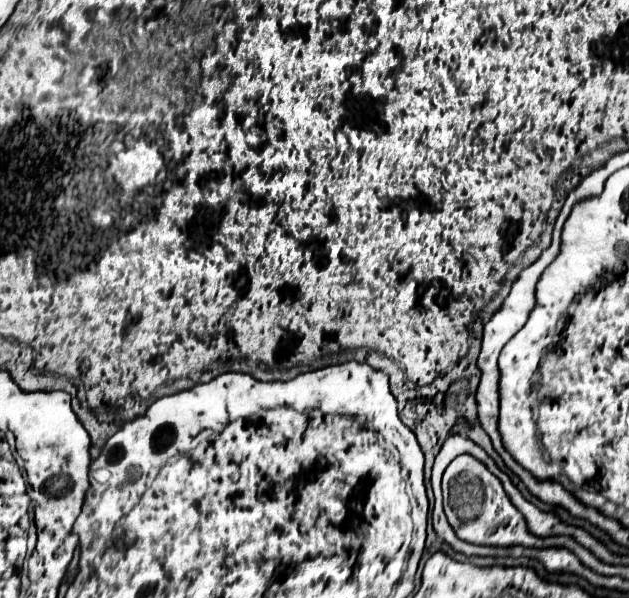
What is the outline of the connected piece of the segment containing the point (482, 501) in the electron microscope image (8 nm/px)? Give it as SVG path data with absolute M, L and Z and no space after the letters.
M461 454L447 466L443 474L443 498L445 498L443 504L445 504L447 520L457 532L457 536L465 542L489 544L489 546L521 544L524 547L536 548L565 546L576 556L579 554L579 546L571 544L571 540L565 540L565 536L541 538L531 534L523 514L515 508L515 504L503 490L501 480L495 474L491 474L483 462L479 462L477 458L471 458L469 454Z

